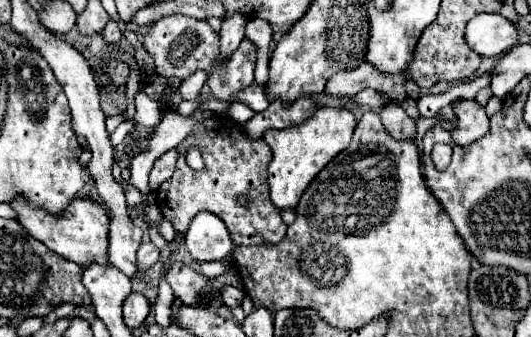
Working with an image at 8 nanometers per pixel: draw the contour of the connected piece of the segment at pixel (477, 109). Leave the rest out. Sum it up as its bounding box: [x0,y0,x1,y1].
[451,99,489,145]

